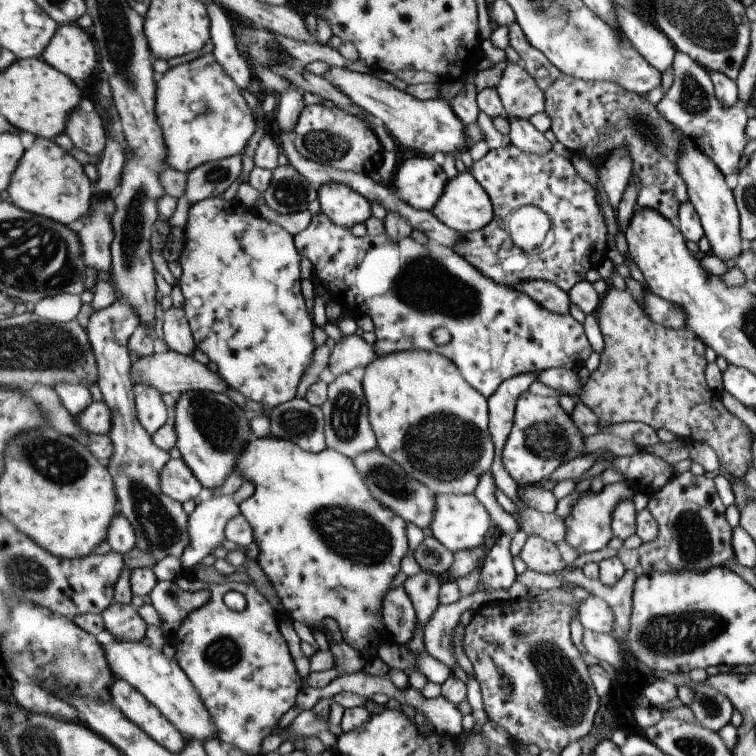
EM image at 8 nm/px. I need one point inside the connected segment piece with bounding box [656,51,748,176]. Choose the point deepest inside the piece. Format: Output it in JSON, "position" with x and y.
{"position":[690,104]}

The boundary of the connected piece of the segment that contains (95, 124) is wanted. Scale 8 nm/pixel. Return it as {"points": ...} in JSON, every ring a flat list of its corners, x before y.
{"points":[[80,107,73,110,67,120,65,133,68,134,73,146,91,156,102,154,106,149,107,132,101,116,94,109,90,112]]}

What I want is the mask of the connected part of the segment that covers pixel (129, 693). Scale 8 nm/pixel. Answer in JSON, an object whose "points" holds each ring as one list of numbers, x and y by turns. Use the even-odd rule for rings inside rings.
{"points":[[116,679,109,690,109,701,153,740,179,754,188,745,188,738,139,689,127,680]]}

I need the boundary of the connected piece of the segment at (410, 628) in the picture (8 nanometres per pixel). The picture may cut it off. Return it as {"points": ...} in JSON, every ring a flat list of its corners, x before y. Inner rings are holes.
{"points":[[404,585,396,586,387,593,383,605,383,618,387,637,397,643,408,644,417,632,417,613]]}

